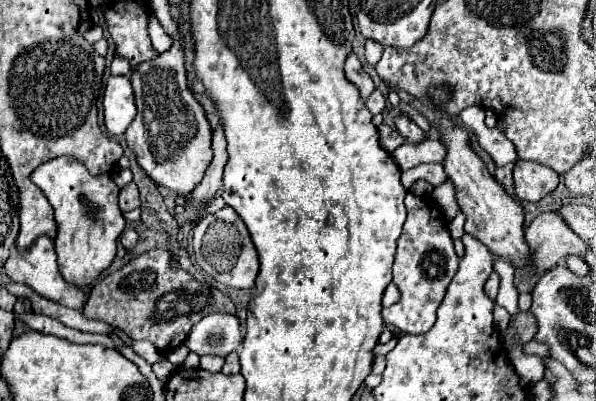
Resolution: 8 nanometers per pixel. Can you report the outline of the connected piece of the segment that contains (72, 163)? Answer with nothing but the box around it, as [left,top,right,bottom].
[30,155,124,285]

